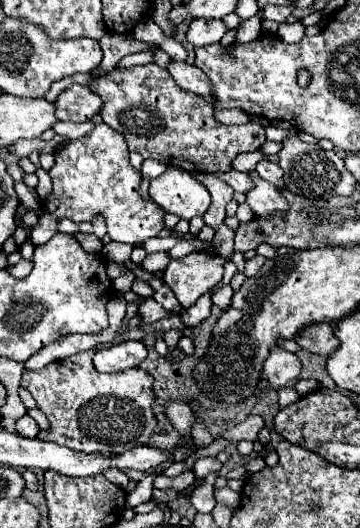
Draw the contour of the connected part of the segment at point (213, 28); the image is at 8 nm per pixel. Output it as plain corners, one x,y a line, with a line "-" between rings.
193,19
187,29
187,41
193,47
205,47
211,43
219,43
225,31
227,29
221,19

